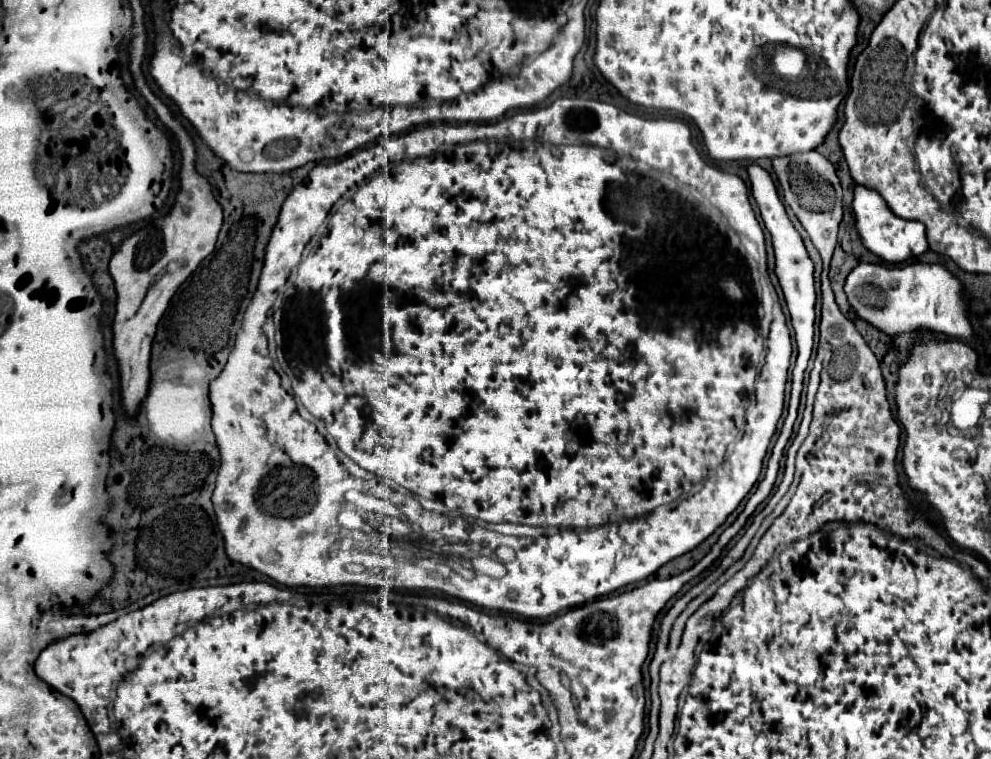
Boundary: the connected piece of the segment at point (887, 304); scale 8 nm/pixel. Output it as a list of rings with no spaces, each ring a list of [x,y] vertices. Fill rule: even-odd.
[[[859,263],[845,281],[845,295],[857,315],[889,335],[923,327],[951,337],[973,337],[961,289],[961,283],[945,267],[923,263],[903,269],[889,269],[881,263]]]

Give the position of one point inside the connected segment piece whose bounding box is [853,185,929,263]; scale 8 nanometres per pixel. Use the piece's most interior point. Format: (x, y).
(894, 240)

